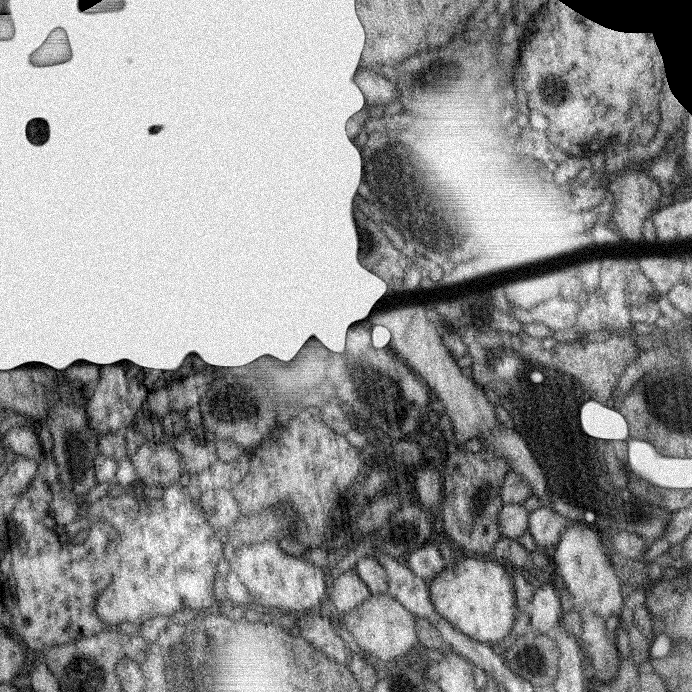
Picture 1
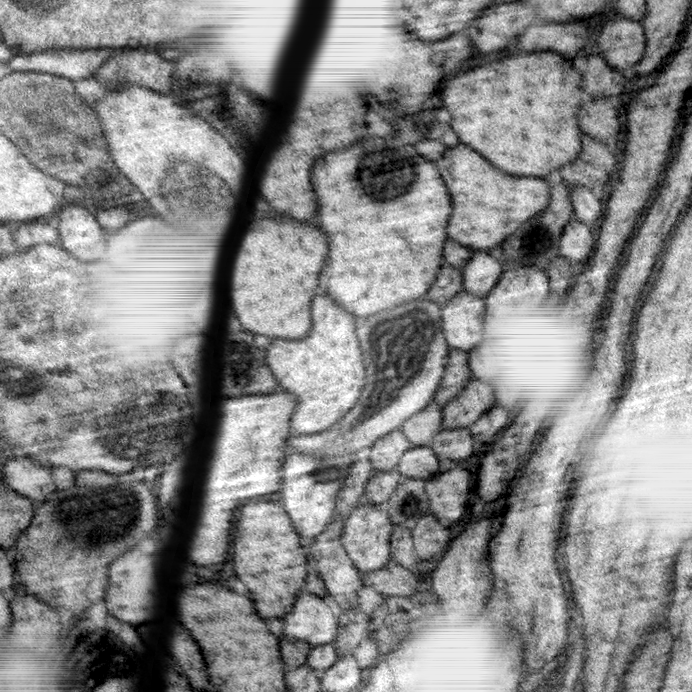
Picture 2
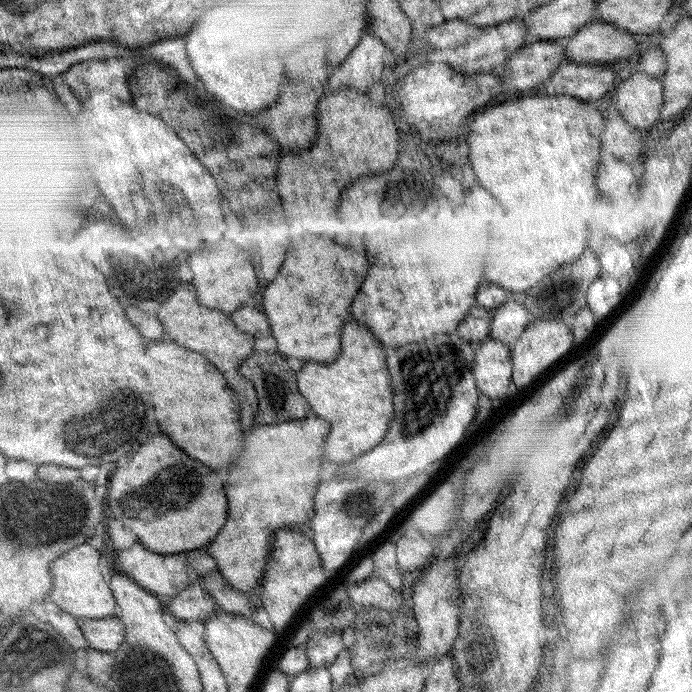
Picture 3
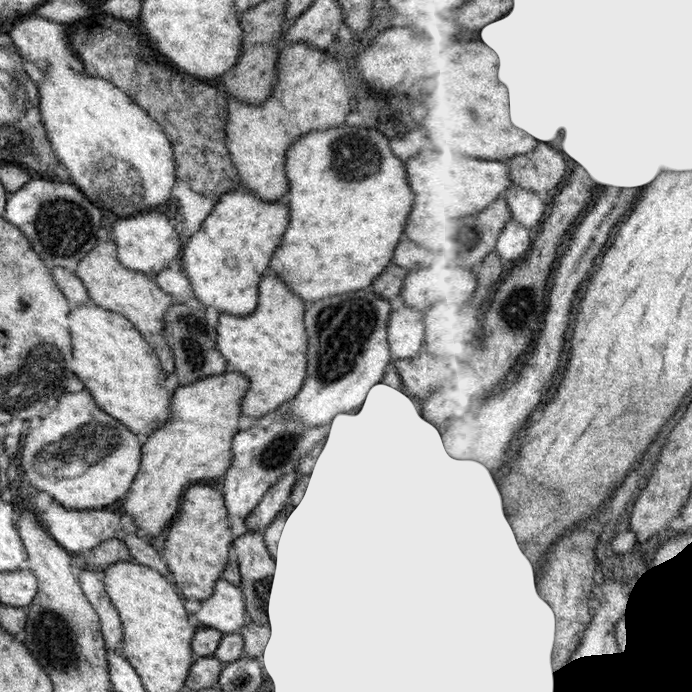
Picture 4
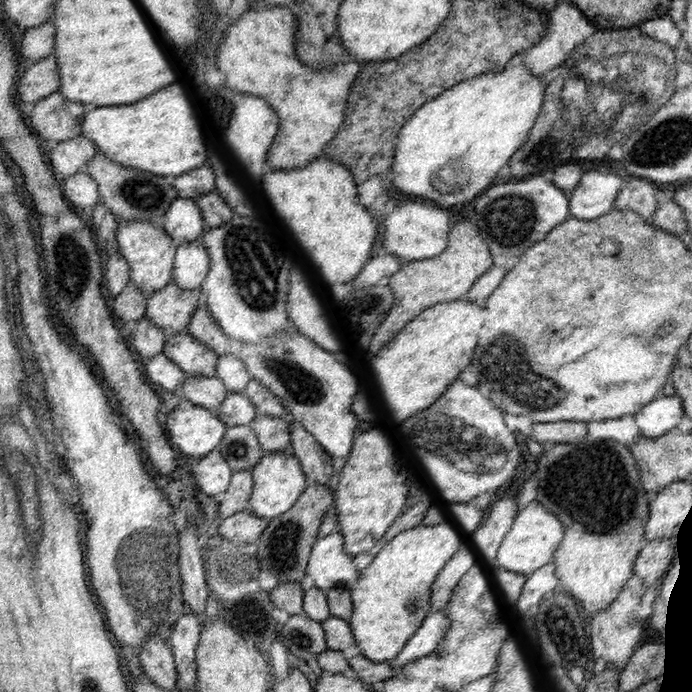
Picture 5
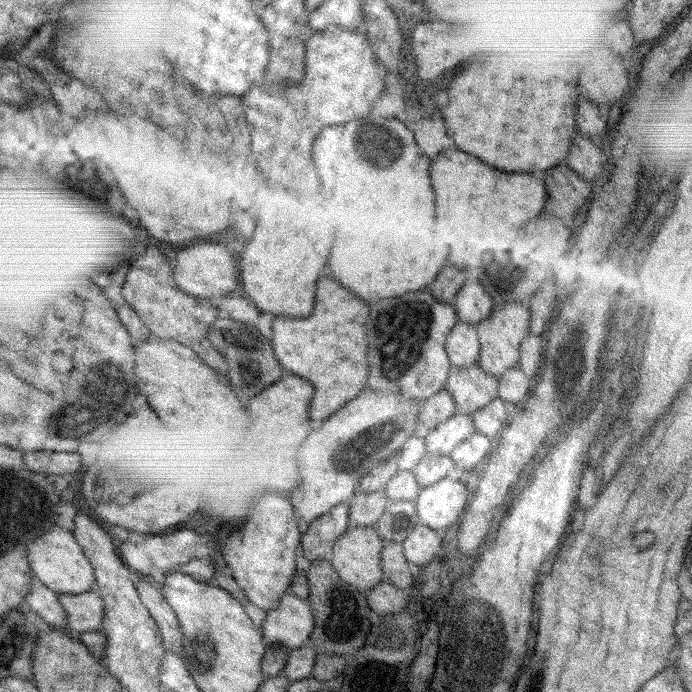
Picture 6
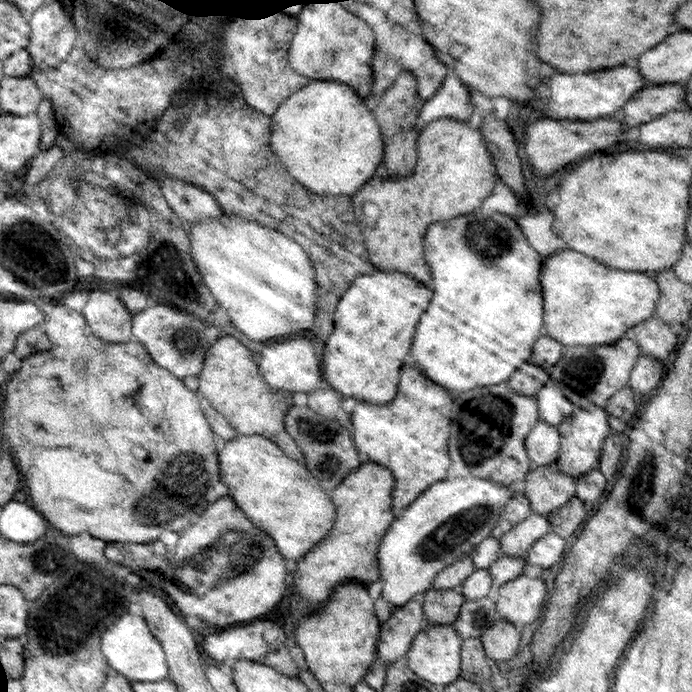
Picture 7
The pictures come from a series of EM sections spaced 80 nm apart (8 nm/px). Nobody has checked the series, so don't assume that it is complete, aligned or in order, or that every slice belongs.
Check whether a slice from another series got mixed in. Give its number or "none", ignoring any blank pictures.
1

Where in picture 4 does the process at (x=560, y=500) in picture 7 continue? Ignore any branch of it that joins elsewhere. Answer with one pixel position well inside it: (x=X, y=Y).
(x=421, y=376)

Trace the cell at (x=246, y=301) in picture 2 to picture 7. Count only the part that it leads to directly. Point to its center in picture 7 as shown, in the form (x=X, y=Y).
(x=375, y=321)

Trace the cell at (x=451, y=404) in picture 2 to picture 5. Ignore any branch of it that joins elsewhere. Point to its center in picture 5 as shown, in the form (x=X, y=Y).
(x=193, y=359)

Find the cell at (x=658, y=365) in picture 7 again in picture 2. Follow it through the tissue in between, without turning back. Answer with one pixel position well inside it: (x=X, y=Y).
(x=576, y=243)

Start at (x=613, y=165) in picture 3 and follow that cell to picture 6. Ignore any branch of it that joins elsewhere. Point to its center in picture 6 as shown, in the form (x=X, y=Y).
(x=586, y=157)

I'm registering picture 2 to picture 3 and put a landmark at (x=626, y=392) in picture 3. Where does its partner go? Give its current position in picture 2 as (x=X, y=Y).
(x=638, y=368)

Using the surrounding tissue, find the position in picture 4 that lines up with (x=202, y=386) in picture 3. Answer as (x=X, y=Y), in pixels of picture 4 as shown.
(x=121, y=346)

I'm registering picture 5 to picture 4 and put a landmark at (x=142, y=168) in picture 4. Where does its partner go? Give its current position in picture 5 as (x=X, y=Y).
(x=434, y=154)

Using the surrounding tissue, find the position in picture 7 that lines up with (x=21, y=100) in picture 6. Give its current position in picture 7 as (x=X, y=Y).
(x=128, y=195)

